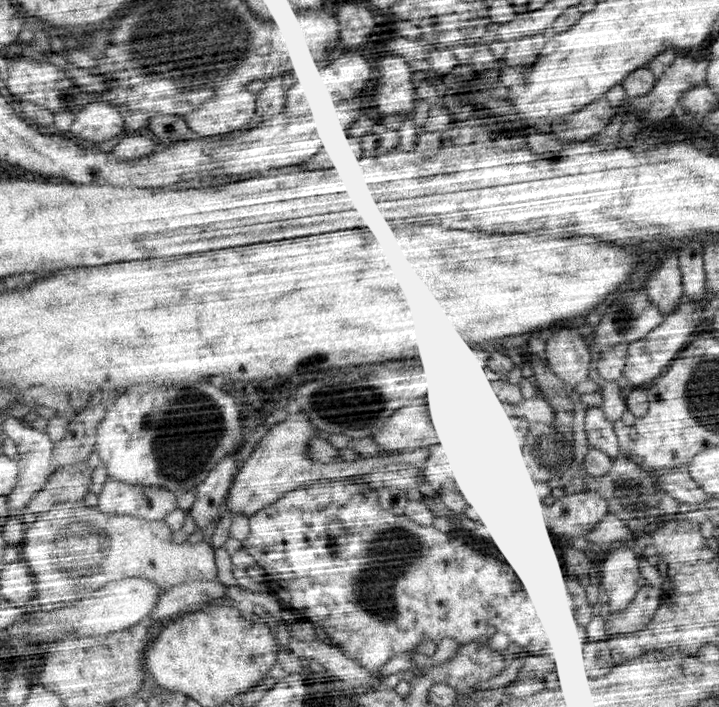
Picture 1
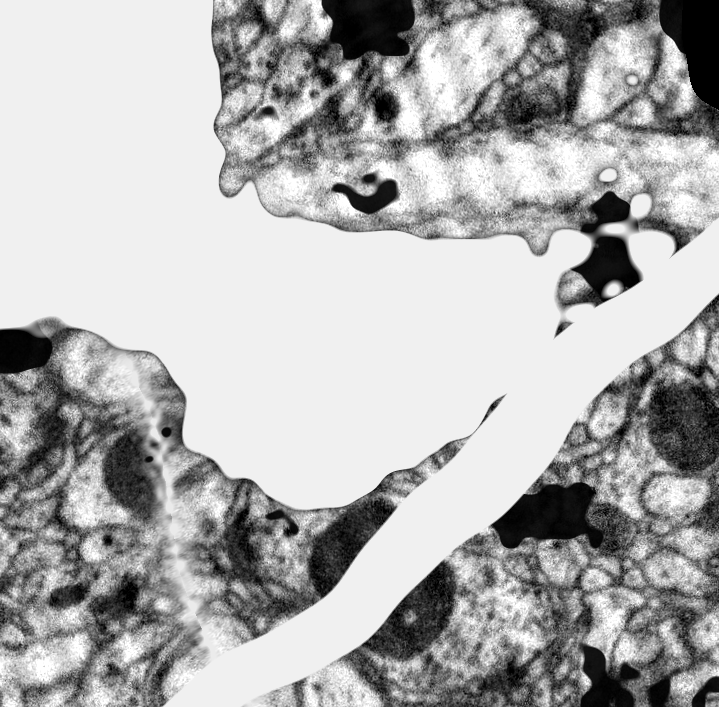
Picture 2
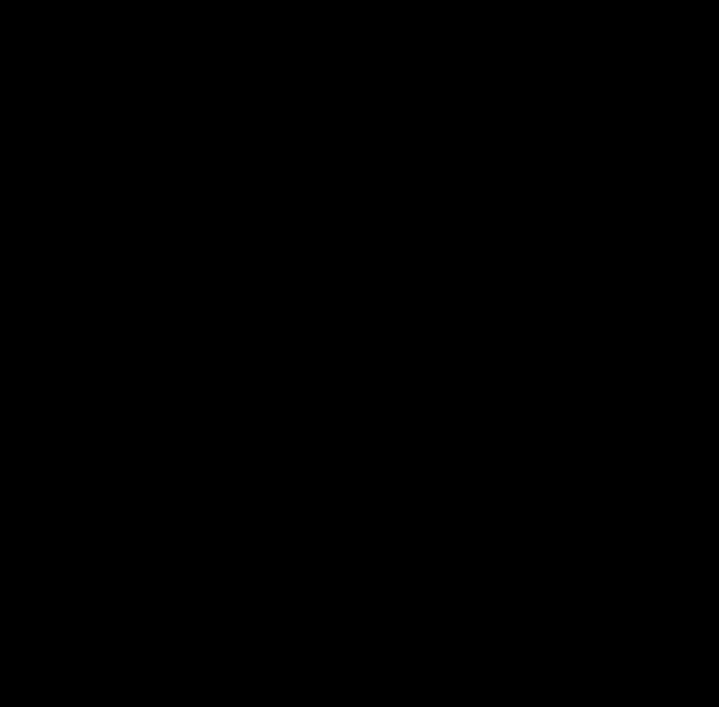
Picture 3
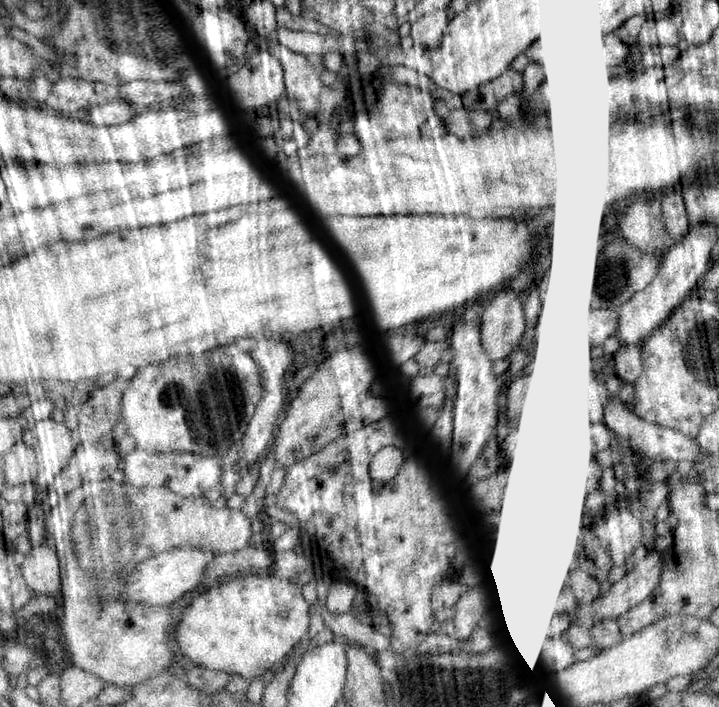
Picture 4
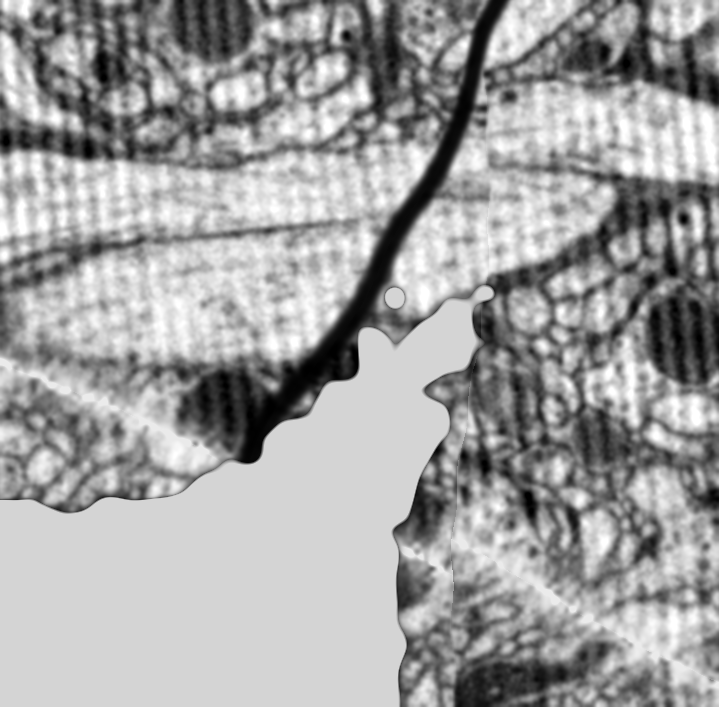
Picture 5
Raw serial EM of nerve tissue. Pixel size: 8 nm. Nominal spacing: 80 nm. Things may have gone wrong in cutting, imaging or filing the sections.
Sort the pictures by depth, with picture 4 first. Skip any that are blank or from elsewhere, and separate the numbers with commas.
4, 1, 5, 2

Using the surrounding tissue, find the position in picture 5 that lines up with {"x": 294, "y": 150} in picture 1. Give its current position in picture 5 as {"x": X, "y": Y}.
{"x": 309, "y": 134}

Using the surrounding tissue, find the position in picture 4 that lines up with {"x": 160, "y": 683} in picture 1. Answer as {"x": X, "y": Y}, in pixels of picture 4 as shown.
{"x": 199, "y": 659}

